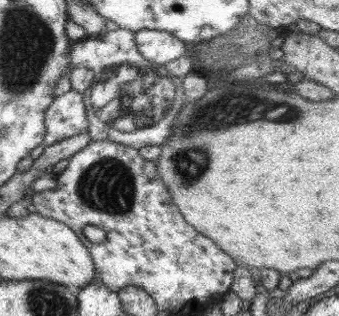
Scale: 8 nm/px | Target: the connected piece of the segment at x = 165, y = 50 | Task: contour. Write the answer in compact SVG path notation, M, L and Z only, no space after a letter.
M139 30L134 33L138 52L150 62L160 66L189 53L189 46L167 32Z

